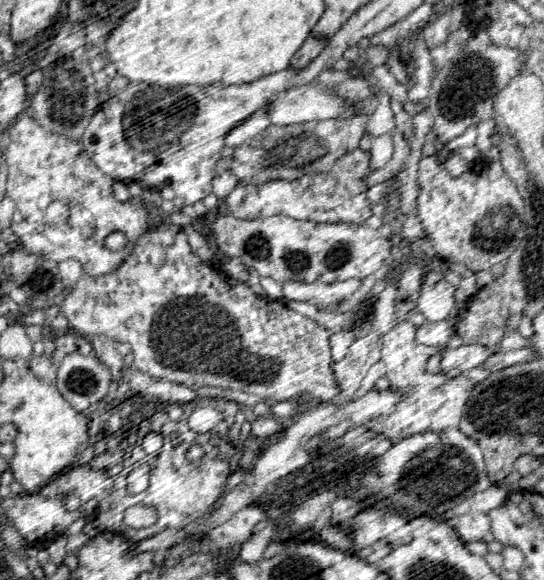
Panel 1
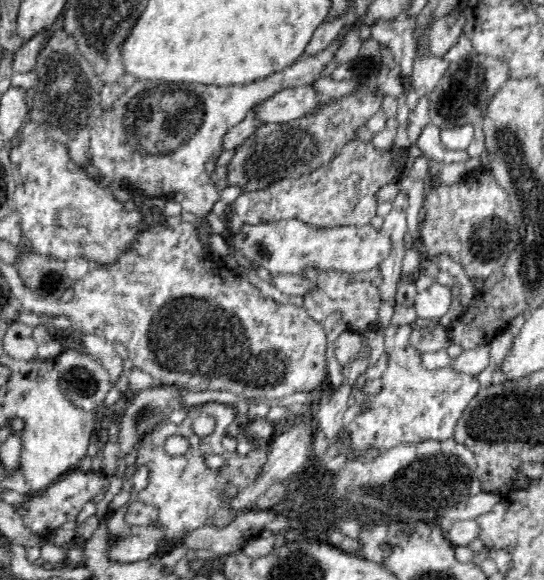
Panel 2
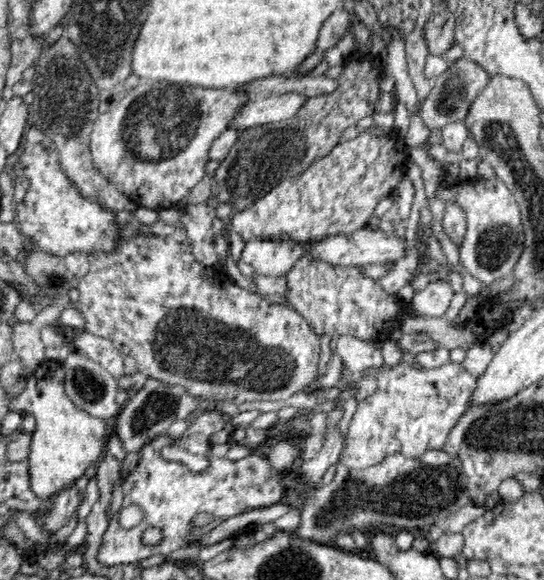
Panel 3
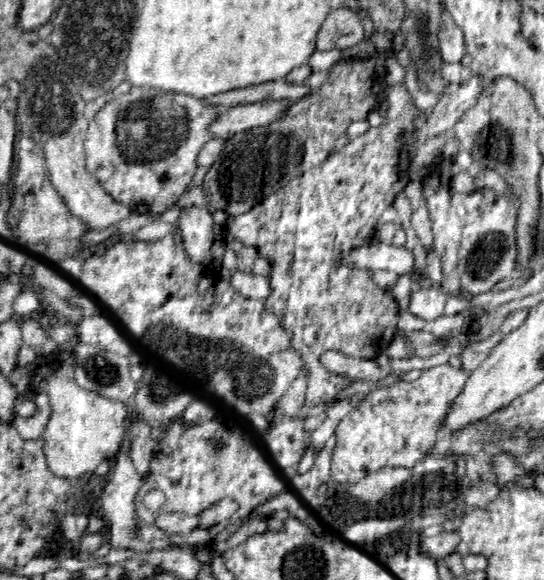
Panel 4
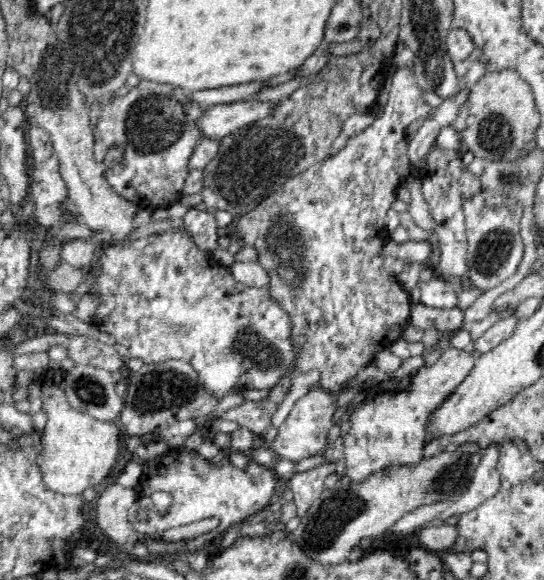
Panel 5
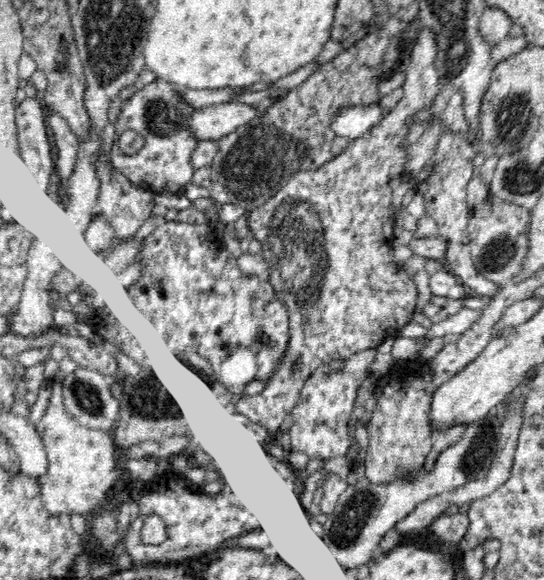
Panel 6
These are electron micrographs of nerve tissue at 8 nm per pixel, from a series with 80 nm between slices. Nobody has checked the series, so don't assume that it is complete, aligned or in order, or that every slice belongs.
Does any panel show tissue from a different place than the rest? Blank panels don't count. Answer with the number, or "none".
none

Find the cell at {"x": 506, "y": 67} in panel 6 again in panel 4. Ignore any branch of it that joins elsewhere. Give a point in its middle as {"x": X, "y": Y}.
{"x": 501, "y": 131}

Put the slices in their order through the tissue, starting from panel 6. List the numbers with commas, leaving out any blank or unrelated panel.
6, 5, 4, 3, 2, 1

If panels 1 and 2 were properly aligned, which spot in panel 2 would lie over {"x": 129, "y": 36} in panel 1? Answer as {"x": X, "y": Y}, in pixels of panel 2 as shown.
{"x": 135, "y": 36}

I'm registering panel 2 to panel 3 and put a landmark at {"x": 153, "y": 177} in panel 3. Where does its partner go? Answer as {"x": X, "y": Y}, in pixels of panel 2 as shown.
{"x": 155, "y": 172}

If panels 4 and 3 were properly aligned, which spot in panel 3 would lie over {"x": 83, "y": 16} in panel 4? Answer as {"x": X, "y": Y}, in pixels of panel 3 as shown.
{"x": 95, "y": 12}

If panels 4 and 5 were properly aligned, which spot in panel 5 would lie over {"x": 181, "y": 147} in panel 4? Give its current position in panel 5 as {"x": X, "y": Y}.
{"x": 186, "y": 141}

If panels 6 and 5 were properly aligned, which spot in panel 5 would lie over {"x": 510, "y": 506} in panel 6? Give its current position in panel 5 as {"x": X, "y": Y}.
{"x": 493, "y": 519}

